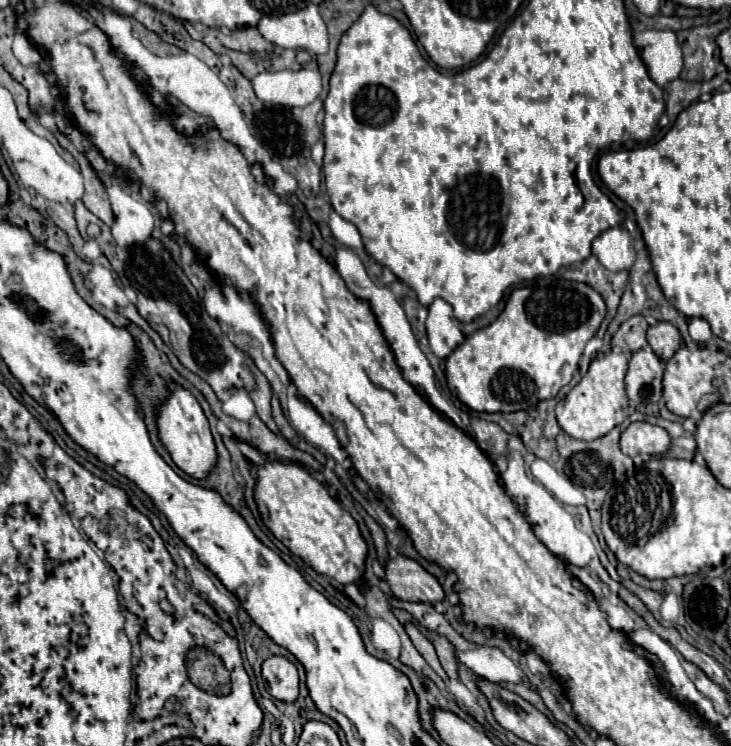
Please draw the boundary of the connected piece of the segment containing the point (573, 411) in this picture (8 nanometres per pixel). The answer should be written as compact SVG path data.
M608 352L602 358L594 358L590 362L590 368L582 376L582 380L556 406L558 424L566 434L578 440L596 440L628 418L630 404L624 388L626 368L628 368L628 358L622 352Z

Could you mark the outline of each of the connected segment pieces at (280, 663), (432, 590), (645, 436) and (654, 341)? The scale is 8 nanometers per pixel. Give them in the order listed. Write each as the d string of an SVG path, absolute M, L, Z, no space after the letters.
M270 656L262 664L262 676L276 700L294 702L298 698L298 670L284 656Z
M406 556L388 558L384 580L388 582L392 594L400 600L434 604L444 598L444 590L438 580L428 574L416 560Z
M632 422L620 436L620 448L628 456L636 454L662 454L670 446L670 436L664 428L648 422Z
M658 322L656 326L648 328L646 338L648 338L650 348L662 362L668 362L674 356L674 352L680 348L680 342L682 342L678 328L672 326L670 322Z

